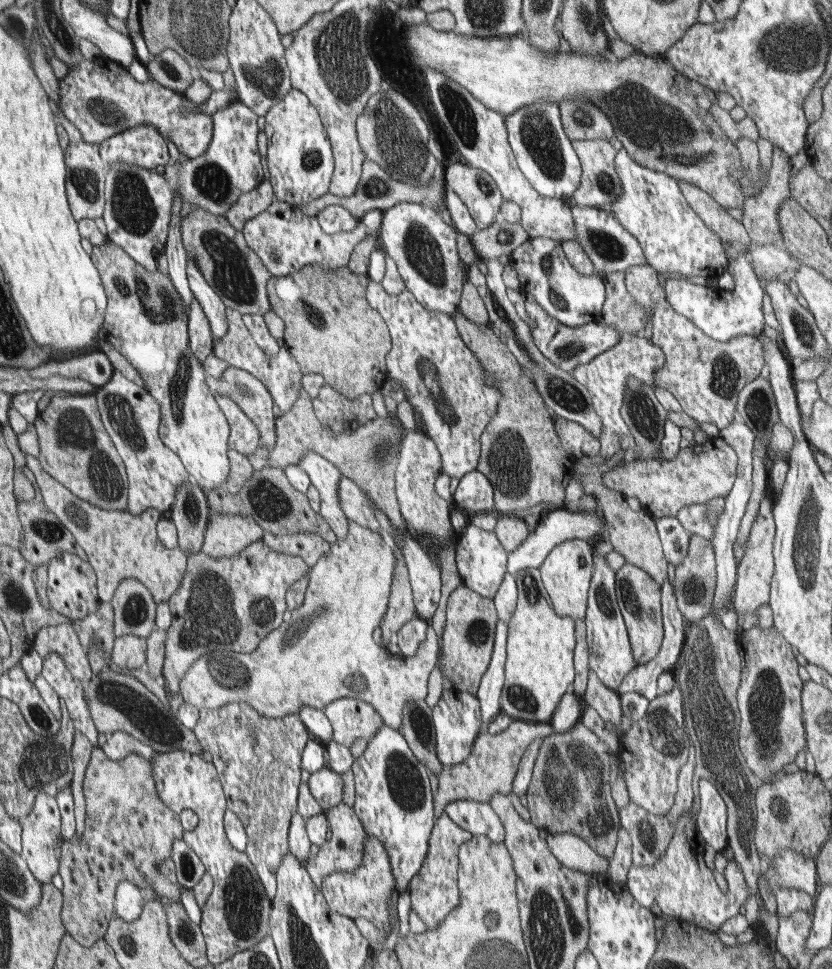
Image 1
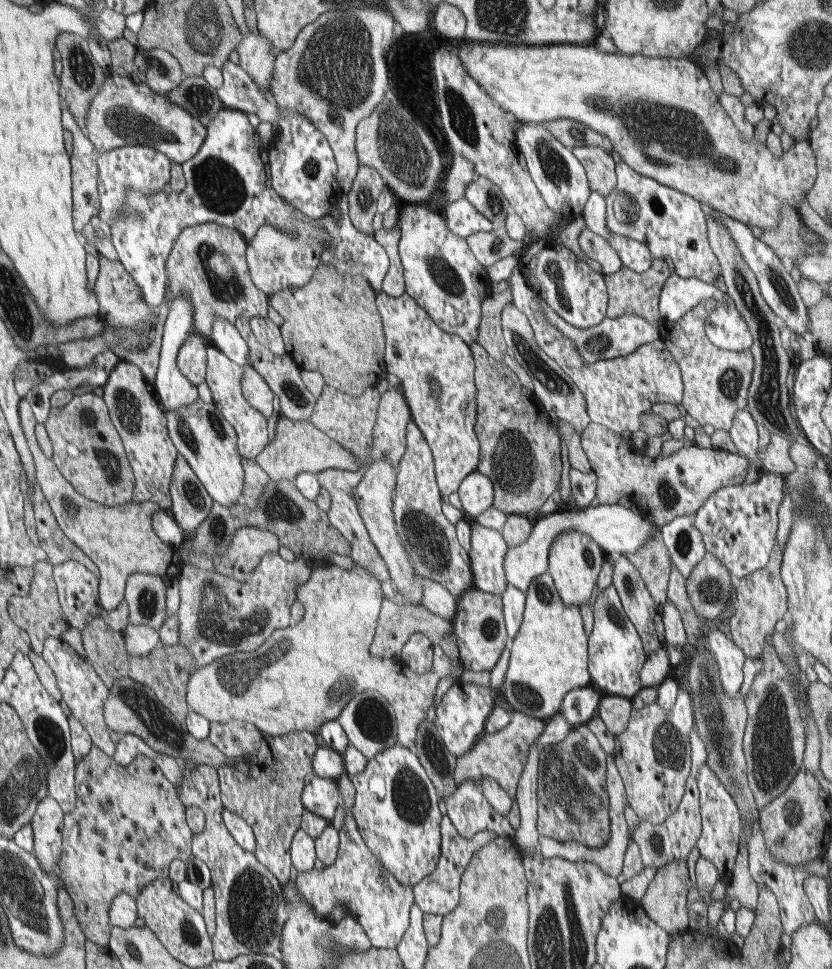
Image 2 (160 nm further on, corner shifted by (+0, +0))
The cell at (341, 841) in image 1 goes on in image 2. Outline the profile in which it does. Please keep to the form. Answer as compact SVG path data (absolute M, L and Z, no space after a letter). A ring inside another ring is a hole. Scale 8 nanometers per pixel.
M344 807L346 813L346 823L339 829L340 843L338 843L337 859L324 869L311 868L308 872L297 874L295 887L297 892L305 898L305 902L311 906L322 918L330 919L331 912L335 906L345 904L347 906L348 917L354 917L365 930L370 939L371 946L384 949L396 949L400 944L406 929L409 927L411 919L411 908L415 903L412 885L401 885L396 877L377 859L377 856L368 849L362 839L357 822L354 820L351 809Z

